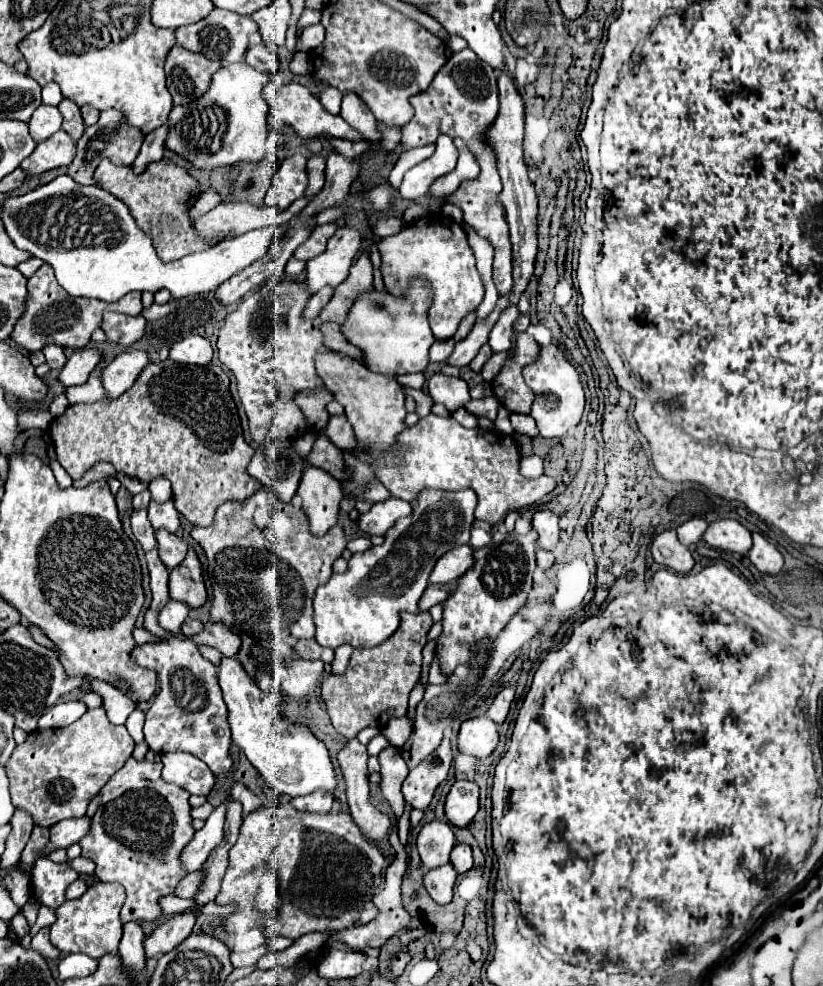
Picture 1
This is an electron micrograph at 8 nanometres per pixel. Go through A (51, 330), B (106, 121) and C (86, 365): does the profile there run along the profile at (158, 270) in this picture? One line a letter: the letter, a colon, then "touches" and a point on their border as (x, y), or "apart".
A: touches (85, 296)
B: touches (78, 182)
C: apart

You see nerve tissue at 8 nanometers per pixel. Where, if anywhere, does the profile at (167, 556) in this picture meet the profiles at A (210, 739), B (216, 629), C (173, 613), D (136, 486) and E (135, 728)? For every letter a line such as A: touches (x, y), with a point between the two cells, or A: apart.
A: touches (161, 560)
B: apart
C: apart
D: apart
E: apart

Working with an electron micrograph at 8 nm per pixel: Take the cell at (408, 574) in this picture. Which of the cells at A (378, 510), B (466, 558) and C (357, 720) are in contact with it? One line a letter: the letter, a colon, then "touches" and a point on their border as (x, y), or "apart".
A: touches (400, 518)
B: touches (441, 556)
C: touches (391, 634)

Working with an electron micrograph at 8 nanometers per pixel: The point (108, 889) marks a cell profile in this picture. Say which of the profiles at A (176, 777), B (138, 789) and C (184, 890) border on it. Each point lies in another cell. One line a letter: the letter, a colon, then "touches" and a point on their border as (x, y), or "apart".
A: apart
B: touches (124, 899)
C: apart

